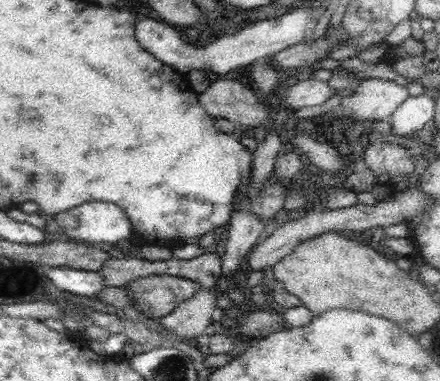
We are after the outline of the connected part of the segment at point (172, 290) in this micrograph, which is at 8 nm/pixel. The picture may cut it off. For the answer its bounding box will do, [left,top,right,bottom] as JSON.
[126,275,200,320]

